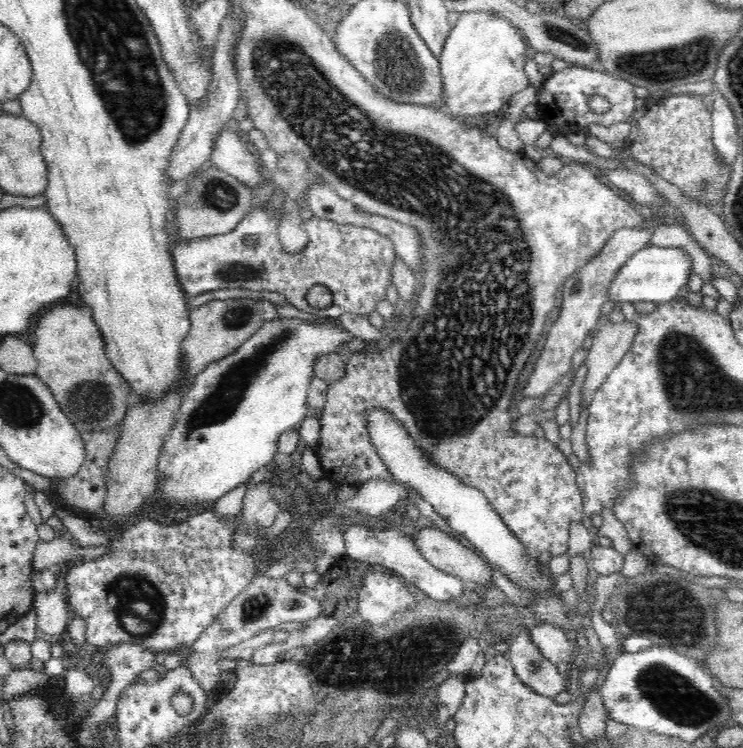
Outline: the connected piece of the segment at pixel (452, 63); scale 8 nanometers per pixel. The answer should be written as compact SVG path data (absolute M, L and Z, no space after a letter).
M464 12L450 30L444 50L440 52L440 75L444 83L444 105L448 113L454 115L456 119L466 120L467 122L477 122L482 115L491 117L499 115L500 109L506 105L510 98L528 88L530 81L524 71L526 66L526 40L524 35L518 31L508 20L502 16L497 16L492 12Z

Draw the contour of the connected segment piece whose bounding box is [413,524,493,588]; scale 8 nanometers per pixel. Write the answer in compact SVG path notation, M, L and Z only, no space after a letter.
M425 524L421 531L413 534L413 539L418 552L434 568L462 579L470 588L475 584L493 584L488 563L444 531Z

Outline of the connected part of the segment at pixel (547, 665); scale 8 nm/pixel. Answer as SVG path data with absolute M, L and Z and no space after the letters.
M527 630L518 632L509 650L509 659L514 665L516 676L526 687L549 697L567 691L566 678L558 671L556 663L542 655L530 632Z

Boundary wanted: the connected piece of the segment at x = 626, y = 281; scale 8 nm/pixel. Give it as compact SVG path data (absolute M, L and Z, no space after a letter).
M647 246L633 254L632 258L620 268L608 290L608 301L614 301L619 305L638 302L638 300L656 302L658 305L670 302L679 298L678 292L687 286L692 272L692 257L688 256L683 248Z

